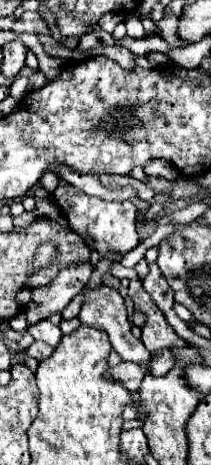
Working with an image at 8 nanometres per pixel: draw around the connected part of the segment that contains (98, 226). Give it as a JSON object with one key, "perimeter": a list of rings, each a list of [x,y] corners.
{"perimeter":[[[63,179],[59,181],[59,187],[53,193],[57,205],[61,207],[61,211],[65,213],[69,227],[83,237],[83,241],[87,243],[89,249],[97,251],[101,259],[105,259],[107,255],[125,255],[127,251],[135,249],[139,245],[139,235],[135,231],[135,217],[137,217],[137,207],[131,201],[123,201],[123,203],[109,203],[103,201],[99,197],[89,197],[83,191],[75,189],[73,185],[65,183]]]}

